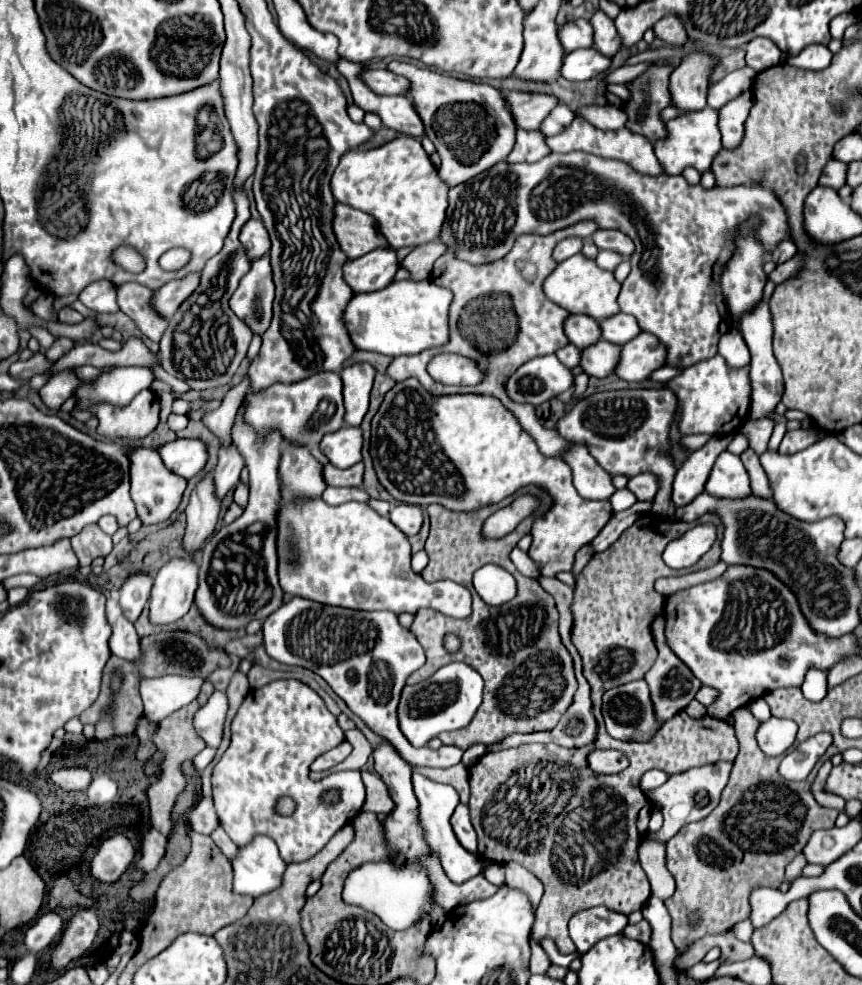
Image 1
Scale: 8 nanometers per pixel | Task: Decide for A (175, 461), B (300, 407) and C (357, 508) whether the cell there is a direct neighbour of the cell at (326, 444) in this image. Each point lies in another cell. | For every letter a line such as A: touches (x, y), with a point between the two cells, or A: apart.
A: apart
B: touches (329, 433)
C: apart

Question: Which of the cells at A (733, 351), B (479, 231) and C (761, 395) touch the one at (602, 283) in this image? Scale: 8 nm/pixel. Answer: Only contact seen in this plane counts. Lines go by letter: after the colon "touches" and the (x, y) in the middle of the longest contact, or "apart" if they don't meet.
A: apart
B: touches (618, 296)
C: apart

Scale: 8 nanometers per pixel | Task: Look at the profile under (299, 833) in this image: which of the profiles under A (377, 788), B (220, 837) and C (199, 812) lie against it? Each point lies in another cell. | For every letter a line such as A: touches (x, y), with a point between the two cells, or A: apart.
A: touches (364, 789)
B: touches (228, 834)
C: touches (214, 809)

